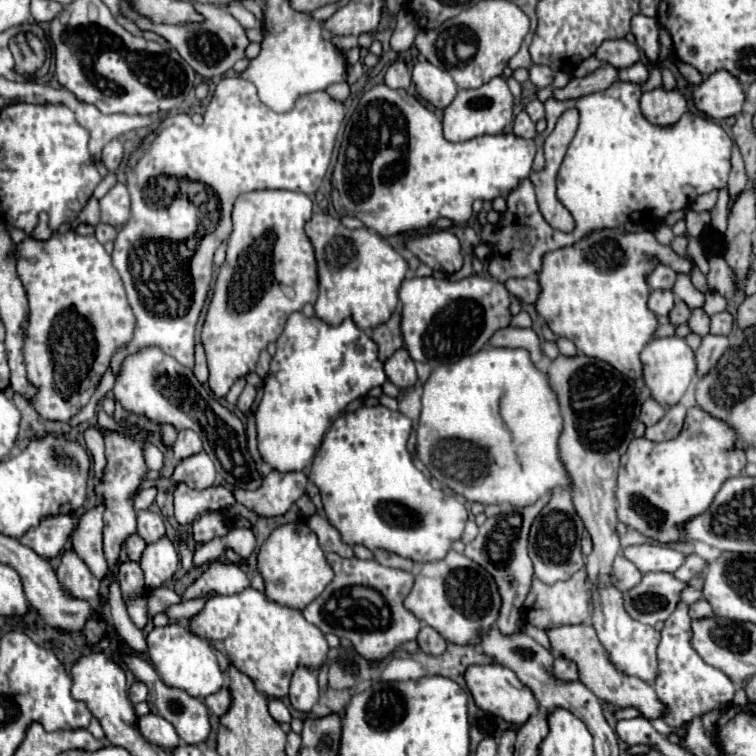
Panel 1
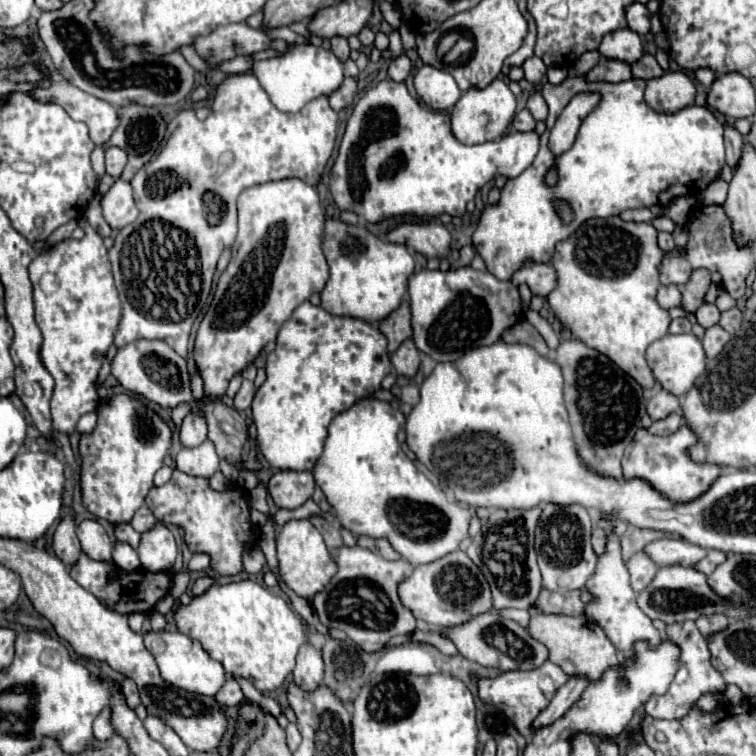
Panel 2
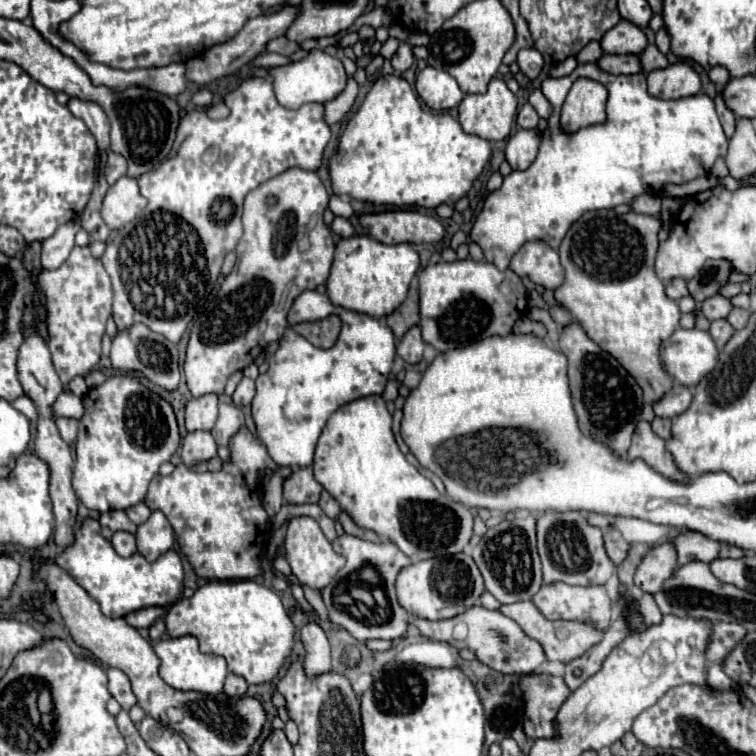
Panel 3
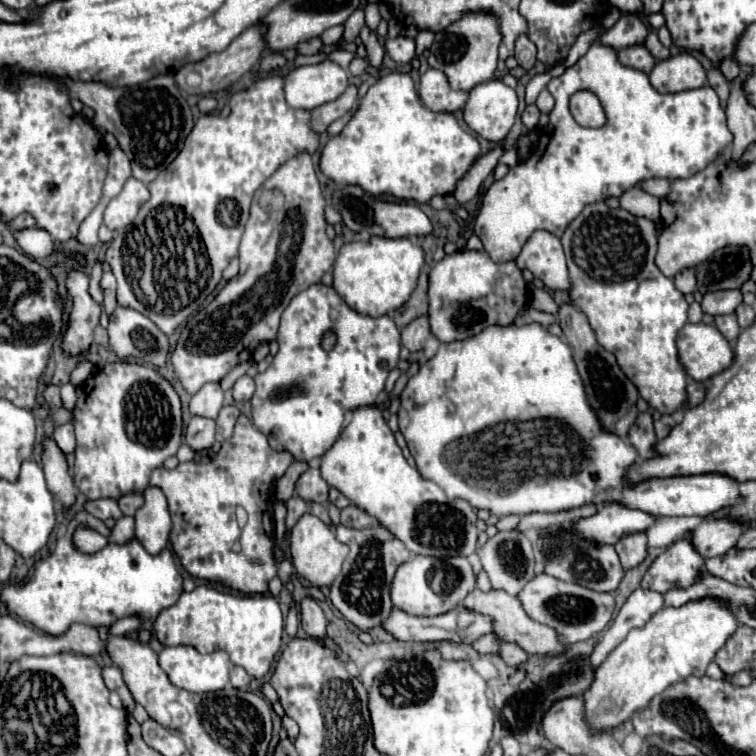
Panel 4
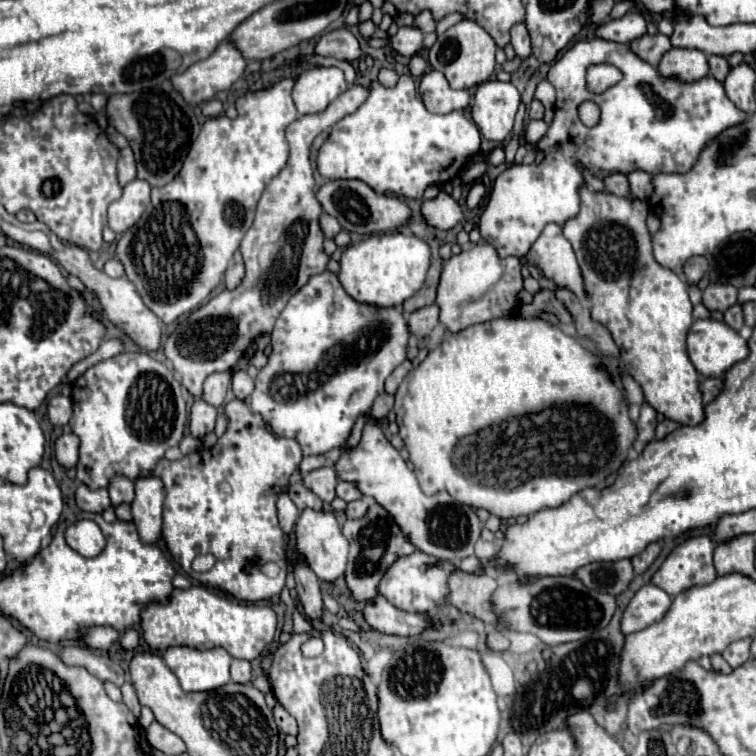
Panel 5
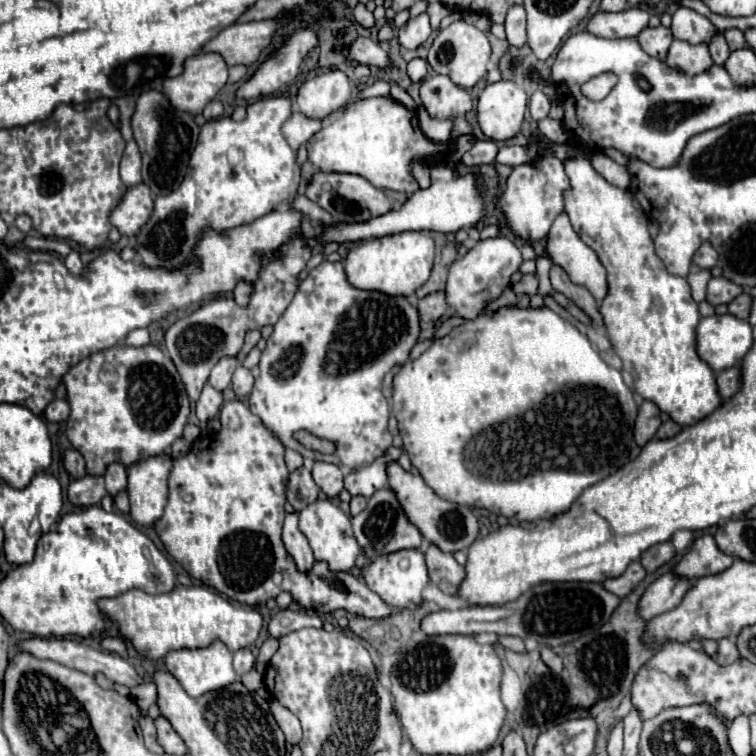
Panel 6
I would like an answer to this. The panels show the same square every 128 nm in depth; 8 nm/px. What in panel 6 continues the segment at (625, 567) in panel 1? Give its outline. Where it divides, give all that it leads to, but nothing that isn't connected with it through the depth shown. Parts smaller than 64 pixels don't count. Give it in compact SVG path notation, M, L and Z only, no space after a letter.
M704 534L696 538L692 548L684 554L680 564L676 566L676 574L688 576L688 578L702 578L708 574L718 574L732 566L734 556L728 556L726 552L720 552L716 546L716 540L710 534Z

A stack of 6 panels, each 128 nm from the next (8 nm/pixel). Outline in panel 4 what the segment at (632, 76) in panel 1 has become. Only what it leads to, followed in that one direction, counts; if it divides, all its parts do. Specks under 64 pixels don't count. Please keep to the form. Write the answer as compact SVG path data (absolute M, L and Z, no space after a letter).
M650 32L648 36L646 36L646 40L644 40L644 46L658 58L658 60L664 60L664 58L668 58L670 56L670 52L668 52L668 48L664 48L662 44L660 44L660 40L658 40L658 34L656 32Z

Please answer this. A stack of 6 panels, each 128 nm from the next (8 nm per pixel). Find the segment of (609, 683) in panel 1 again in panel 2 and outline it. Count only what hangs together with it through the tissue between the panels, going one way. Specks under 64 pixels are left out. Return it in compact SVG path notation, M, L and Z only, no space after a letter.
M532 606L528 612L530 612L528 624L530 636L548 648L550 660L556 666L560 666L568 676L584 674L588 676L588 680L598 680L604 674L604 670L608 670L608 666L620 664L614 644L608 640L604 630L586 616L556 616L540 612L540 608L536 606Z

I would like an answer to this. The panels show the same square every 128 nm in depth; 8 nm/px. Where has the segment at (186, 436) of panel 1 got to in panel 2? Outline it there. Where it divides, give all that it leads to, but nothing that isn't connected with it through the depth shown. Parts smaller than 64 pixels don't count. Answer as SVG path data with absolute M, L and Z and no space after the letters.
M188 412L180 428L180 442L184 446L198 446L208 436L208 424L204 420L204 412Z

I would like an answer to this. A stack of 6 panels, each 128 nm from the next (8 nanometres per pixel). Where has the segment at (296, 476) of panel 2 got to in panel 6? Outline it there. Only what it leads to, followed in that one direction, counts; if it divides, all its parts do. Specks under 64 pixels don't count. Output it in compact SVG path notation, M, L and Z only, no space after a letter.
M314 462L312 476L314 476L314 482L320 486L320 490L328 498L336 498L340 494L340 490L344 488L344 482L342 482L344 480L344 472L336 464Z

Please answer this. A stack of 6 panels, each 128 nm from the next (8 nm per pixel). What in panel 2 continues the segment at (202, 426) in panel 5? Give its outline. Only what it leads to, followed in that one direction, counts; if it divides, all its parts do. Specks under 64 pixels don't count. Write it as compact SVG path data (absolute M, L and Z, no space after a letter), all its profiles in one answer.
M204 440L204 444L194 448L182 446L182 450L176 456L176 468L190 476L210 478L218 470L218 462L220 458L216 456L216 450L212 448L210 440Z

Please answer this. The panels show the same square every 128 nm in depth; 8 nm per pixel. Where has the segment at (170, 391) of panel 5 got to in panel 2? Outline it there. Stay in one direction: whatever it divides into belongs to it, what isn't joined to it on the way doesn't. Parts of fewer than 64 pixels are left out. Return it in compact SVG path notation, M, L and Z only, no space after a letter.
M114 394L96 408L96 414L96 428L80 436L82 504L110 524L130 522L154 486L154 474L164 466L162 460L172 446L172 430L142 396Z

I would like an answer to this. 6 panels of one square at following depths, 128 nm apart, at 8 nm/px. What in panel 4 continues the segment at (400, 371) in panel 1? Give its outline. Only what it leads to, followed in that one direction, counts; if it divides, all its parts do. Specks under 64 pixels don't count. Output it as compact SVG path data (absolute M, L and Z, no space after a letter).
M418 316L416 320L412 320L406 328L402 328L402 344L410 350L422 350L424 342L430 338L430 324L428 324L428 316Z

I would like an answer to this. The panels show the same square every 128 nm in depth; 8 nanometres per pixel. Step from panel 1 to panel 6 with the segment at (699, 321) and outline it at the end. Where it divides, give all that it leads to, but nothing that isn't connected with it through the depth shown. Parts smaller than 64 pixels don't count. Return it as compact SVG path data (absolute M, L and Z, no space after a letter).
M718 276L708 282L708 294L706 300L716 306L716 304L730 304L736 296L742 294L742 288L738 284L732 284L732 280Z

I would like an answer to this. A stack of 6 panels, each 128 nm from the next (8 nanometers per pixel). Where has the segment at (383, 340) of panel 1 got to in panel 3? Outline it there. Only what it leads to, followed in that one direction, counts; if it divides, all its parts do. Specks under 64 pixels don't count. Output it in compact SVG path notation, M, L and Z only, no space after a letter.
M412 284L408 298L402 302L402 306L398 310L394 310L388 318L386 324L392 328L396 338L402 338L406 334L406 330L414 324L418 324L420 320L420 308L418 308L418 284Z

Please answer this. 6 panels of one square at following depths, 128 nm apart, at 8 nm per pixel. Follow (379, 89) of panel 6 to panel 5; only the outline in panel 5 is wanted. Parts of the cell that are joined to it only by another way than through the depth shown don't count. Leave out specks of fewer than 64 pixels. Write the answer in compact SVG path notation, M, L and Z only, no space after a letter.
M350 86L344 94L340 94L334 102L330 102L330 106L324 112L318 114L306 114L298 120L294 120L288 128L286 128L286 140L290 144L290 160L288 166L268 184L268 188L264 190L260 202L258 202L258 210L256 210L256 220L252 224L252 228L246 232L246 236L242 238L240 244L240 252L244 256L244 264L246 264L246 278L244 282L236 288L236 290L224 290L218 296L214 296L210 302L206 302L204 306L200 306L198 310L194 310L188 318L184 318L176 330L166 338L164 342L164 354L166 358L172 362L178 380L182 382L182 386L194 396L202 396L202 384L206 380L208 374L212 372L224 372L224 370L232 370L232 366L244 356L246 348L264 332L272 332L276 318L280 316L280 312L284 310L286 302L290 300L290 296L294 292L298 292L310 276L320 274L326 270L328 264L328 256L324 254L324 234L320 230L320 214L322 214L322 206L316 200L314 194L314 178L312 178L312 166L310 166L310 144L312 140L332 128L338 120L342 120L346 114L352 114L360 108L360 104L364 104L364 100L368 98L368 88L366 86Z

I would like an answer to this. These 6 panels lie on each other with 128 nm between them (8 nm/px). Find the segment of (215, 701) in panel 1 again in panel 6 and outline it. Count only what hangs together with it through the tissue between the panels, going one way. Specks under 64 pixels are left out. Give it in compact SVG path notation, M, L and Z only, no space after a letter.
M240 648L240 650L234 652L234 670L236 670L236 674L242 676L244 672L250 672L254 668L254 662L256 662L256 658L254 658L250 648Z

